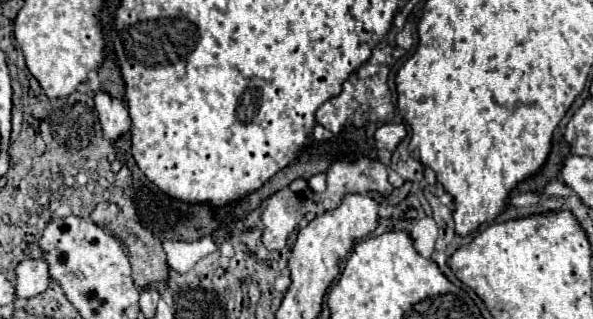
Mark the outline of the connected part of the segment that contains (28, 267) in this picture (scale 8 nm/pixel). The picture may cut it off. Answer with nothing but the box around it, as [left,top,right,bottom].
[16,260,50,298]

